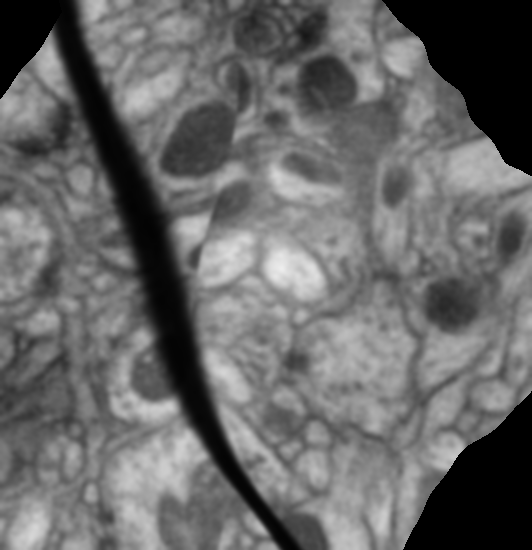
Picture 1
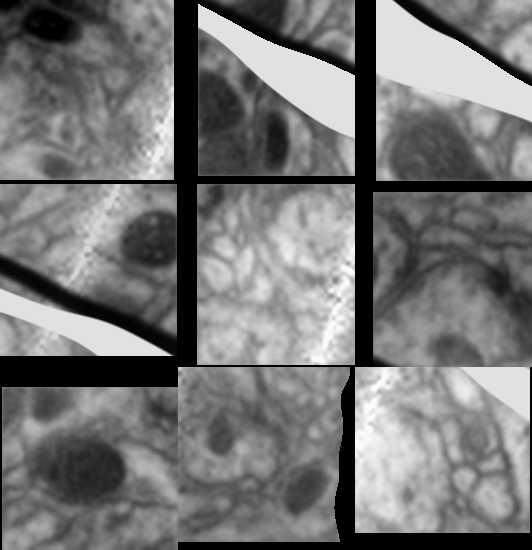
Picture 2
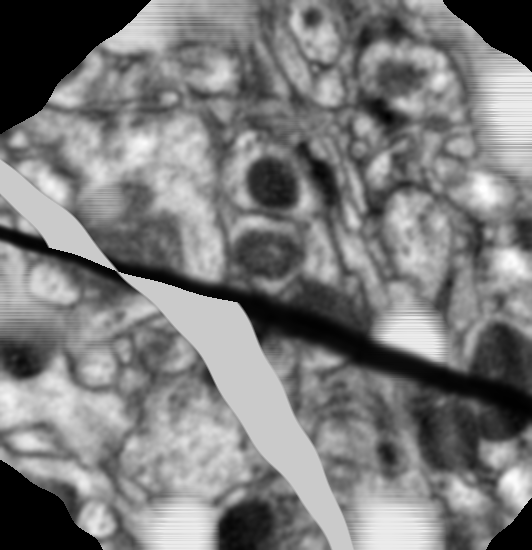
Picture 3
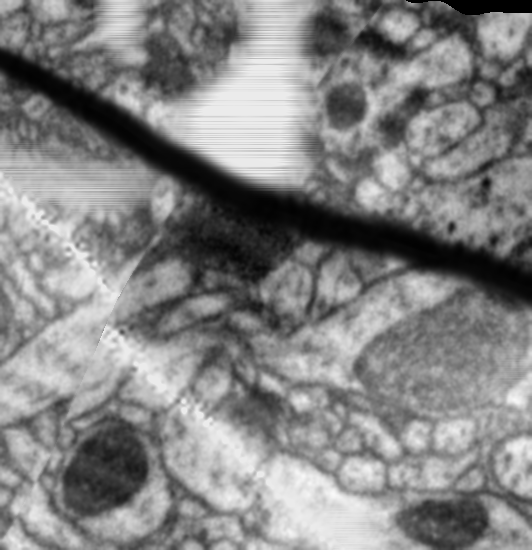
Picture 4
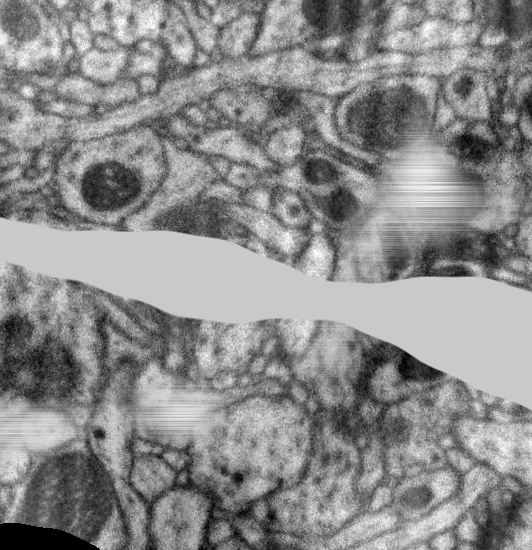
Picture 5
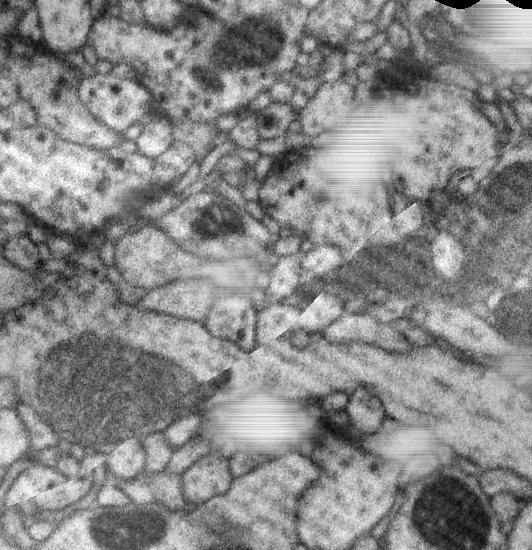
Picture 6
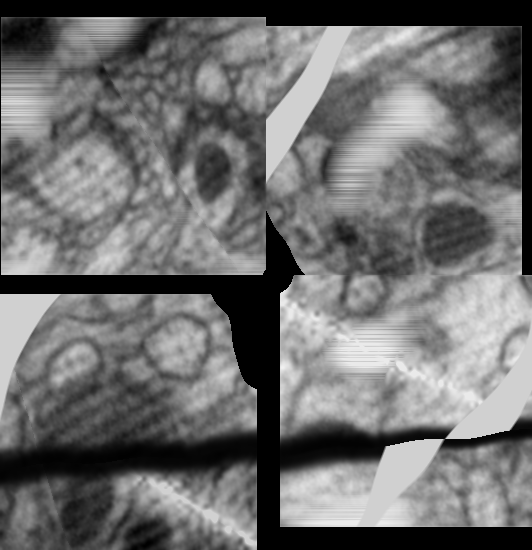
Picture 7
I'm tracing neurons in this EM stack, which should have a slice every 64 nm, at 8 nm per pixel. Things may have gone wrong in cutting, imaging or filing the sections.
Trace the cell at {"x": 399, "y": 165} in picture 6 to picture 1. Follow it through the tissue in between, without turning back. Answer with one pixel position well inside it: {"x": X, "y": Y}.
{"x": 140, "y": 98}

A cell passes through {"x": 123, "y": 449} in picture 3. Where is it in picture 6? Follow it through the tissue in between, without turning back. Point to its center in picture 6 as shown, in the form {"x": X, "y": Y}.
{"x": 355, "y": 492}

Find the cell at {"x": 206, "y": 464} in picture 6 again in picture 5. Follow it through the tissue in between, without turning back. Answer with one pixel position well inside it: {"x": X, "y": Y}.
{"x": 152, "y": 475}

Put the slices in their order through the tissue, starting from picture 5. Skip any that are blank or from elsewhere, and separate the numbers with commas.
5, 2, 1, 3, 7, 4, 6

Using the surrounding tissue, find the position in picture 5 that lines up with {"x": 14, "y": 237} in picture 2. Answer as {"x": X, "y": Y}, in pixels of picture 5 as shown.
{"x": 256, "y": 172}

